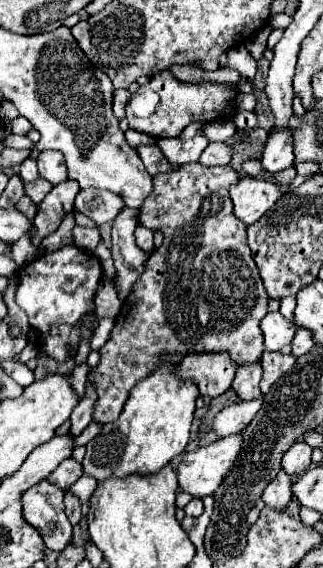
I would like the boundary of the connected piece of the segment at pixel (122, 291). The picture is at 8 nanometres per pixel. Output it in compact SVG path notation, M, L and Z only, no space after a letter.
M123 208L119 212L117 220L113 222L111 238L113 238L113 262L117 268L117 290L119 290L119 300L125 302L127 296L131 294L131 288L139 280L145 268L147 252L143 252L135 244L135 228L139 226L139 210Z

